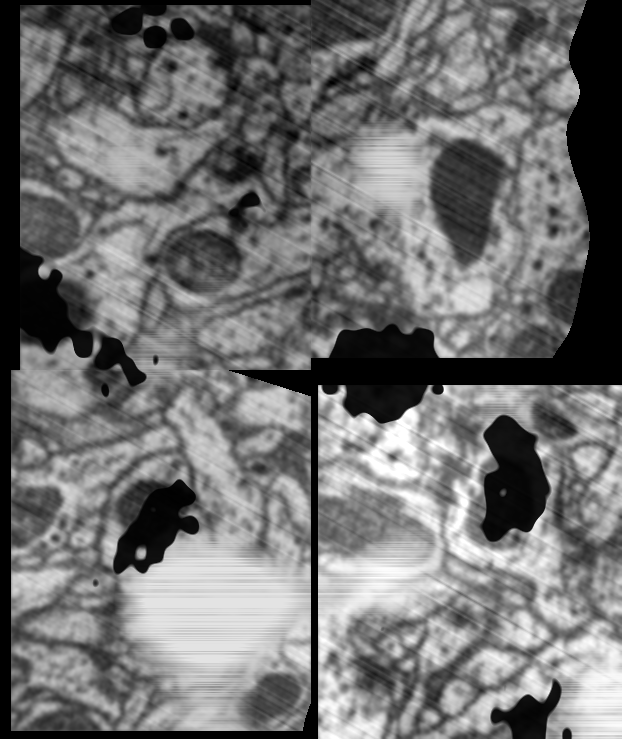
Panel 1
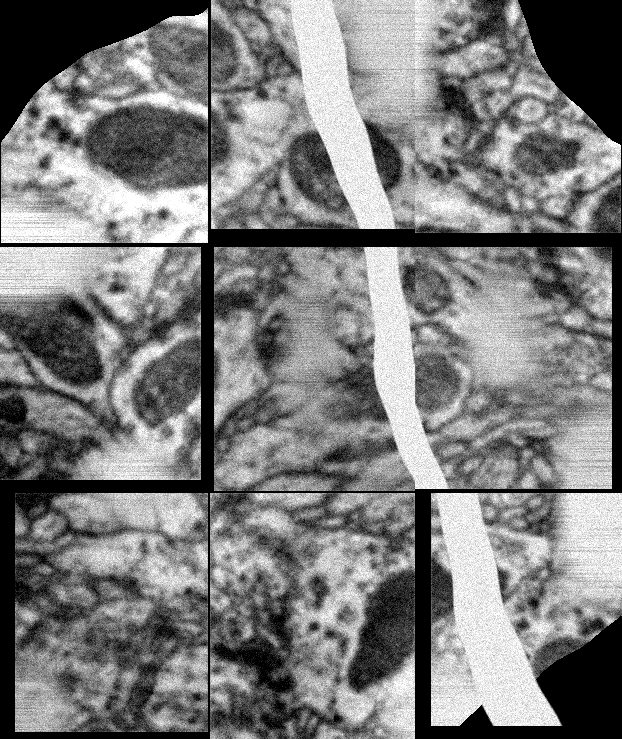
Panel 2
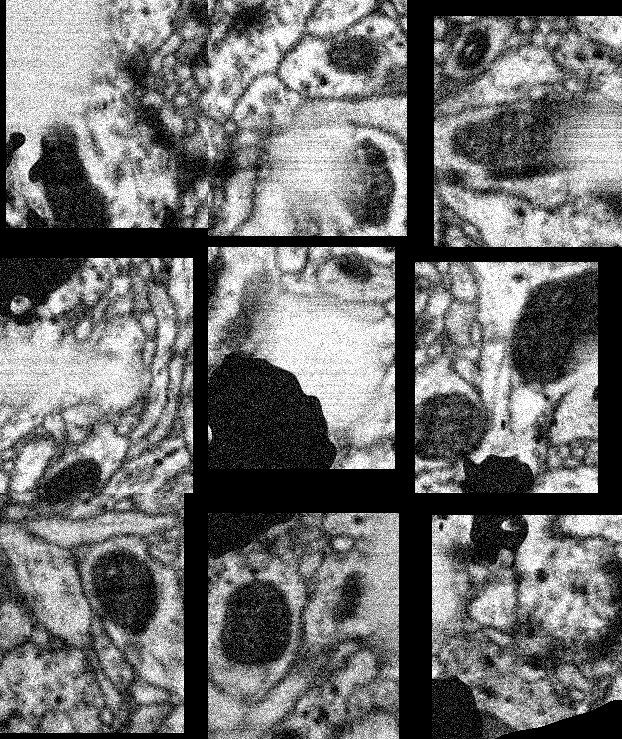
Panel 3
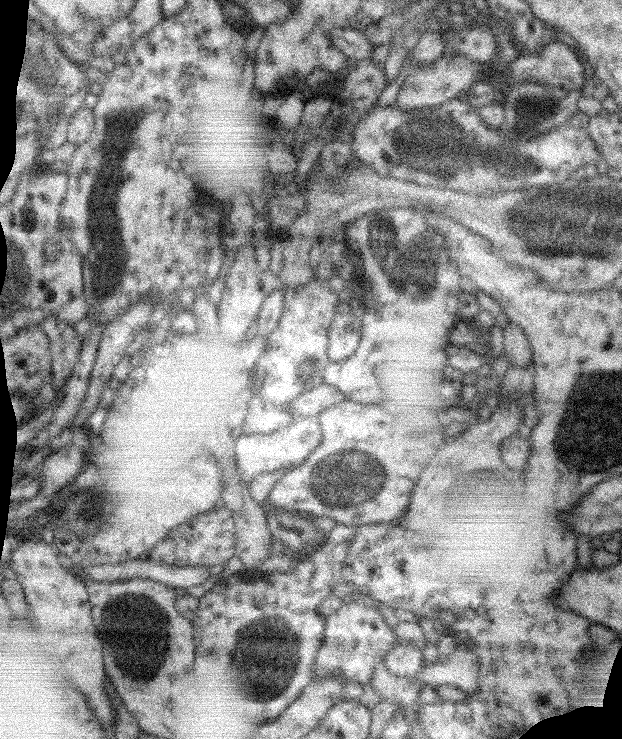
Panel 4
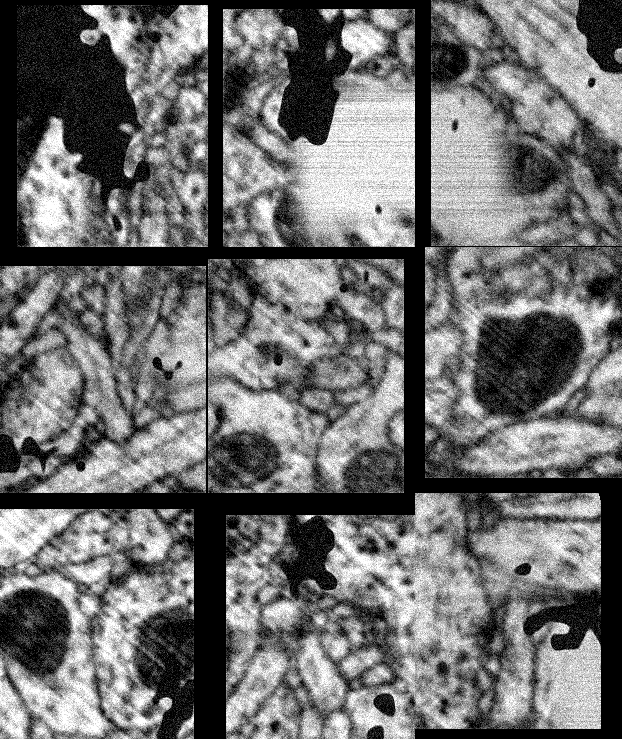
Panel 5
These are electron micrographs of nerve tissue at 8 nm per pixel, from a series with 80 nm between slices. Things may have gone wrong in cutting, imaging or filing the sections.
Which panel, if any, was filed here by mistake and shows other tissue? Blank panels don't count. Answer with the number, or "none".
none

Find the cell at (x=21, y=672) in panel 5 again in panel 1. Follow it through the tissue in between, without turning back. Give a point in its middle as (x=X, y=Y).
(x=232, y=502)

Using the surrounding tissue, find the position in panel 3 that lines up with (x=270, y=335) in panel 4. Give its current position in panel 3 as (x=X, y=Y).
(x=216, y=253)

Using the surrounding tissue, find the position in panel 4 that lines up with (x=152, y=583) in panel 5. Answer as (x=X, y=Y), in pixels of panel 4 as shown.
(x=255, y=591)

